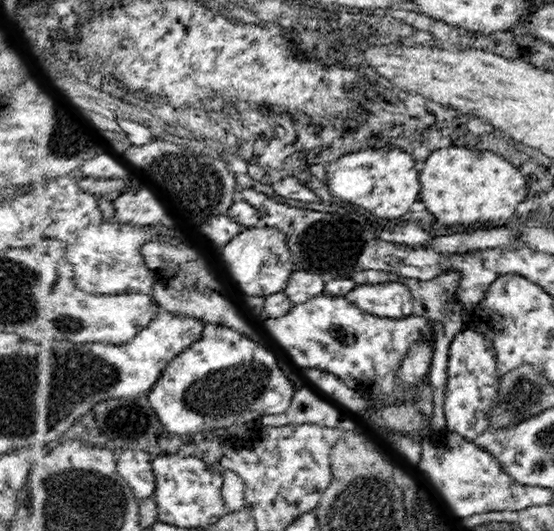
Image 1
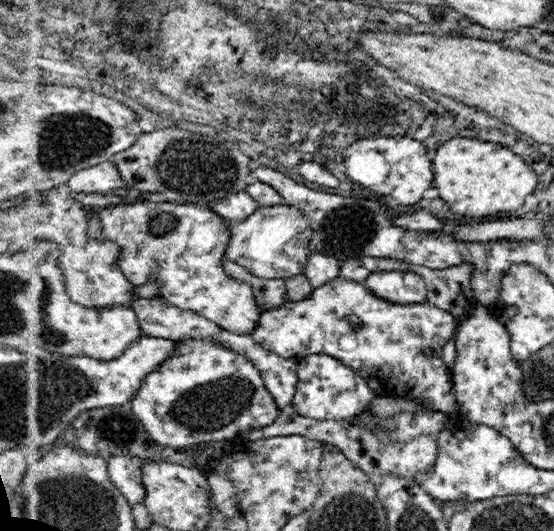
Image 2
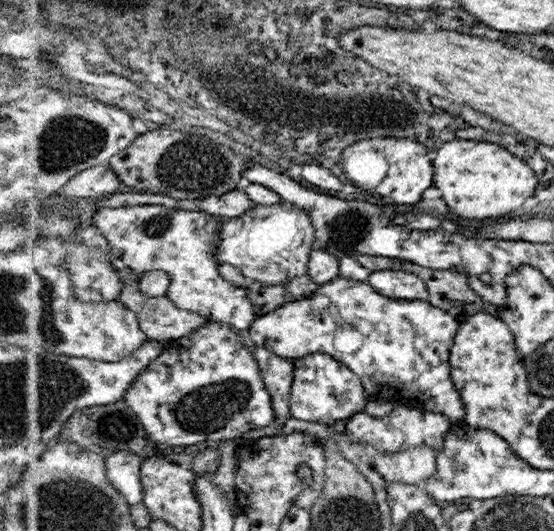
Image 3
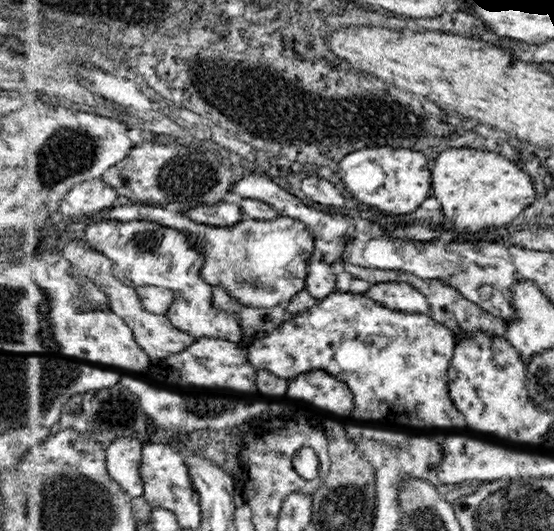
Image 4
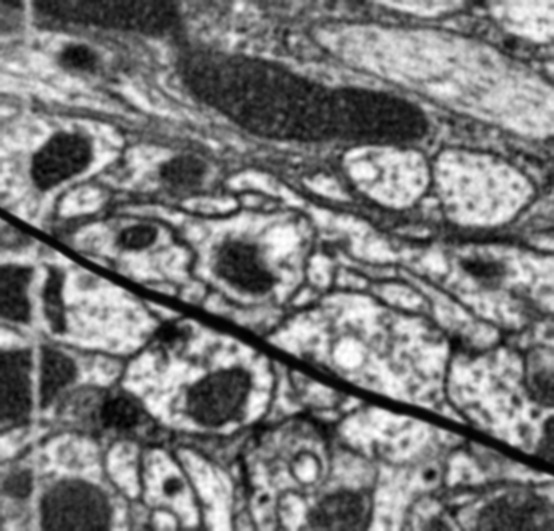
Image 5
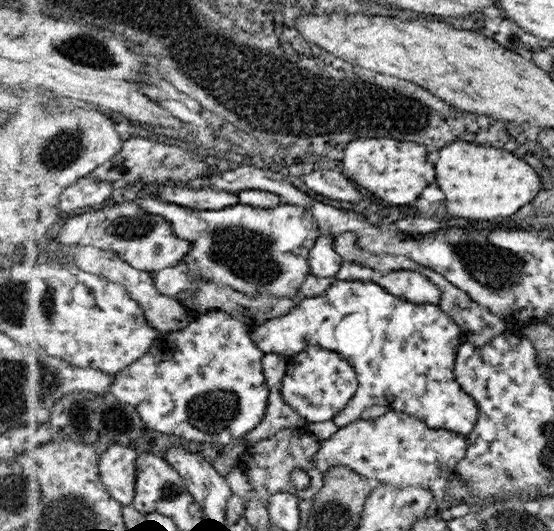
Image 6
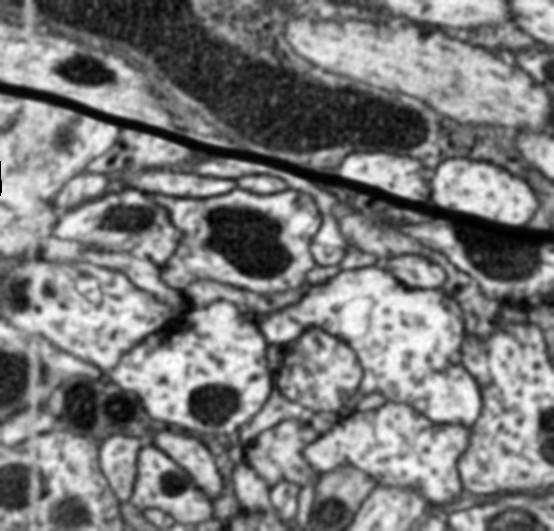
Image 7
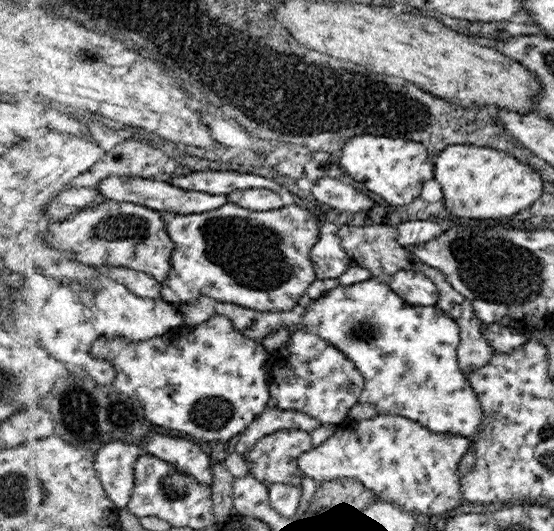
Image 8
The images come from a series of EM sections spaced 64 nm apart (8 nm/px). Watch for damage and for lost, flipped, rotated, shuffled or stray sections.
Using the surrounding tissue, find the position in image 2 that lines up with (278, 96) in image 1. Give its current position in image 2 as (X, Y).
(291, 83)

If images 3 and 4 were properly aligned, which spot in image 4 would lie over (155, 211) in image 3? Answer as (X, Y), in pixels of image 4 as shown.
(153, 224)

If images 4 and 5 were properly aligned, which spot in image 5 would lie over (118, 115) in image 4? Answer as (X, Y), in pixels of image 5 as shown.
(115, 115)

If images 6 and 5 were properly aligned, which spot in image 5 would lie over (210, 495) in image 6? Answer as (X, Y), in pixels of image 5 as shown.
(212, 489)

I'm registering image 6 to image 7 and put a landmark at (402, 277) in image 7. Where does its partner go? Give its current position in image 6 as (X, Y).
(398, 293)

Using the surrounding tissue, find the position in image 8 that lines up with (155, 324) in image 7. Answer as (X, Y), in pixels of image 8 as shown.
(153, 334)

